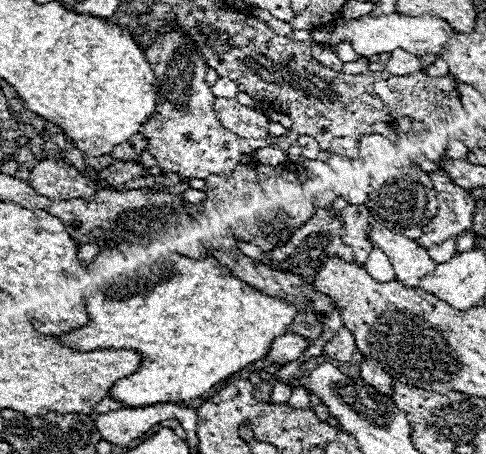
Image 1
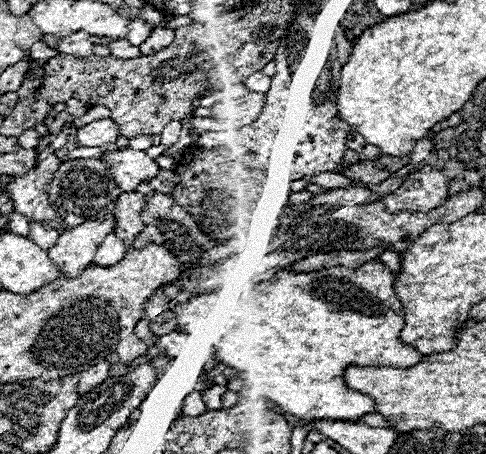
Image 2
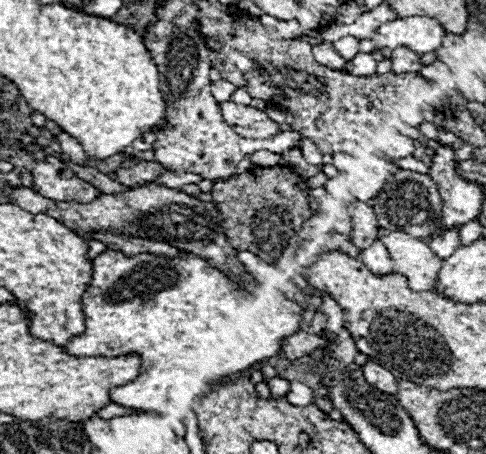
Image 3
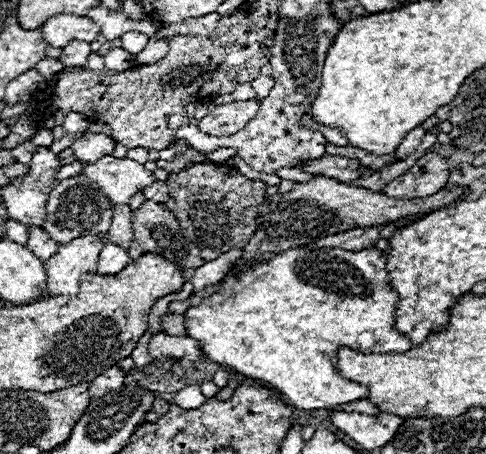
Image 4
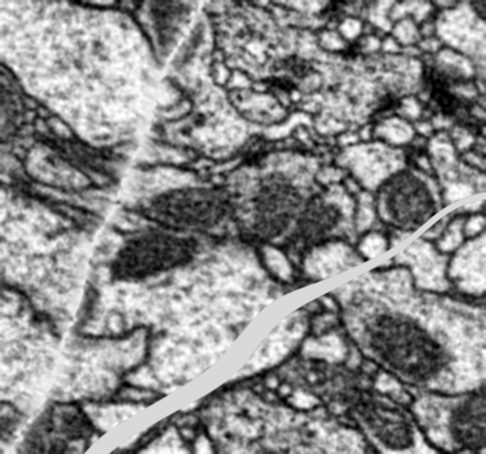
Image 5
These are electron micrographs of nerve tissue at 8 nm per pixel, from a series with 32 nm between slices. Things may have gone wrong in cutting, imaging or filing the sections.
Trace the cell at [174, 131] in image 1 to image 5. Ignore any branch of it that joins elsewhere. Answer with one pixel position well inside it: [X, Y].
[170, 14]

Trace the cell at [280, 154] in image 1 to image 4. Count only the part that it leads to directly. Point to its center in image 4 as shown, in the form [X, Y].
[221, 155]

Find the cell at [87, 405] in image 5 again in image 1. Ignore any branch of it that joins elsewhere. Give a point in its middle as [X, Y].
[119, 428]

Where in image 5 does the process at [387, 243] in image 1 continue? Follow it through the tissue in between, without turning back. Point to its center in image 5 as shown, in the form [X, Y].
[429, 269]

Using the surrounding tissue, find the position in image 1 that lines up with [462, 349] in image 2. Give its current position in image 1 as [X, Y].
[28, 331]

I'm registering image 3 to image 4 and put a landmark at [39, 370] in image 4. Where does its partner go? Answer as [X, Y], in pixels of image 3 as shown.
[450, 366]

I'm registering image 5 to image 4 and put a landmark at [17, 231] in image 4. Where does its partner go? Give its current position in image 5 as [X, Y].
[472, 227]

